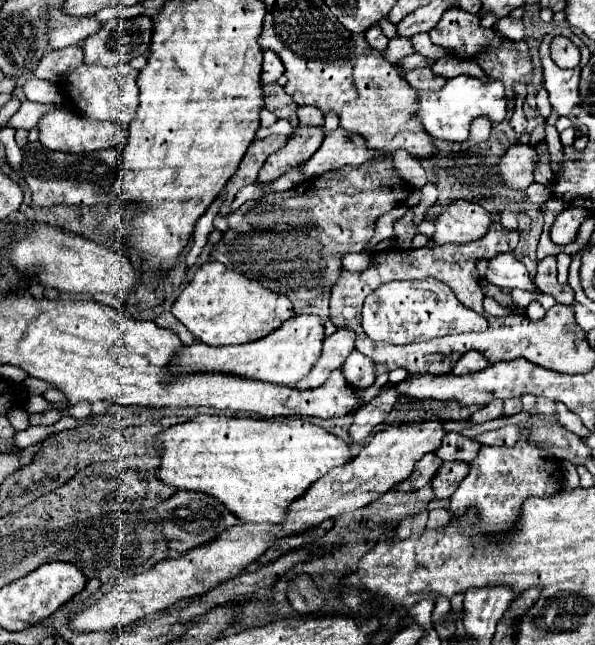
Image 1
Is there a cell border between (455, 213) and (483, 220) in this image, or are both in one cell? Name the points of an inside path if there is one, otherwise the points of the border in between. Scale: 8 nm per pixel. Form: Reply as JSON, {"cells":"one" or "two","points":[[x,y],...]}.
{"cells":"one","points":[[482,220]]}

